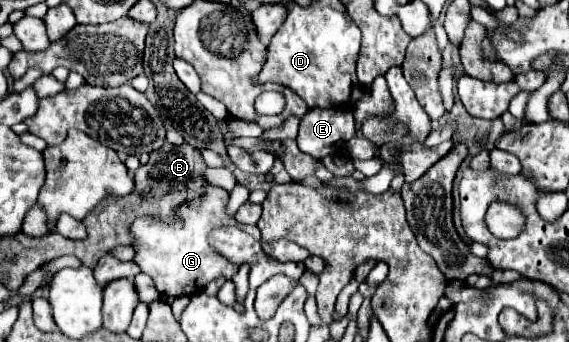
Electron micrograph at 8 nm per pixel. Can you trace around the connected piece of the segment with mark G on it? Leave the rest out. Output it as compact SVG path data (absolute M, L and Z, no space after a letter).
M208 185L206 191L198 197L198 201L184 201L174 209L174 221L166 223L160 217L138 217L130 225L130 233L136 237L134 249L134 263L140 267L142 273L150 275L154 279L154 285L160 295L166 297L182 297L182 295L196 295L204 291L204 287L224 275L226 279L232 279L232 275L238 271L236 265L226 261L222 255L214 253L208 247L208 231L222 226L237 226L238 229L246 231L254 239L260 240L260 229L254 225L242 225L236 223L234 217L224 217L226 205L228 205L230 193Z

